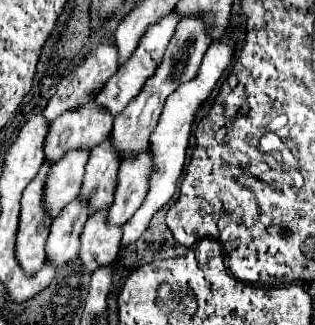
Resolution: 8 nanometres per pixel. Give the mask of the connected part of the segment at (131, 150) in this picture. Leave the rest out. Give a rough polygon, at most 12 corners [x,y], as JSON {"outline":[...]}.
{"outline":[[178,24],[156,74],[114,118],[122,160],[148,148],[166,98],[198,74],[206,24]]}

